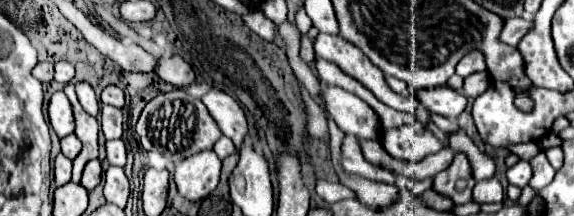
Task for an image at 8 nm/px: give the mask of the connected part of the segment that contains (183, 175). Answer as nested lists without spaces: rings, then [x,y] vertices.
[[[205,150],[181,160],[175,168],[175,184],[179,194],[187,200],[201,200],[209,196],[219,184],[221,160],[213,150]]]

